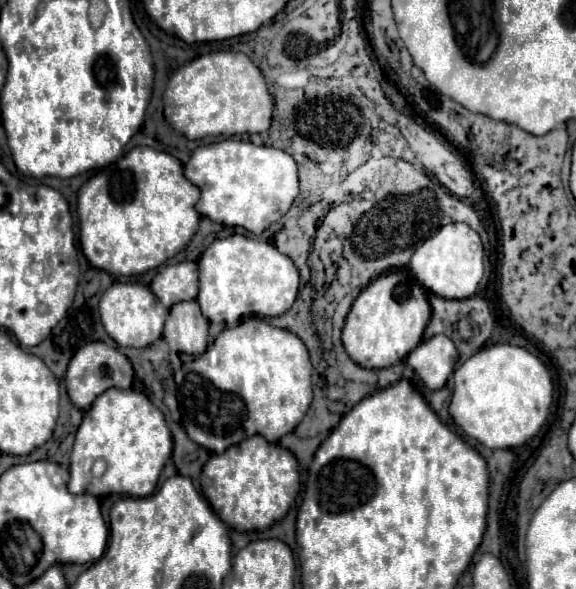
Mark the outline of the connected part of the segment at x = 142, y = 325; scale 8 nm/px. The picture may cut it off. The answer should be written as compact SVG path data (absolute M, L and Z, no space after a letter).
M115 282L101 296L99 314L101 314L101 322L107 330L107 334L119 346L145 348L161 338L167 310L159 304L159 300L155 300L155 308L153 308L153 292L147 286L131 284L131 282Z

